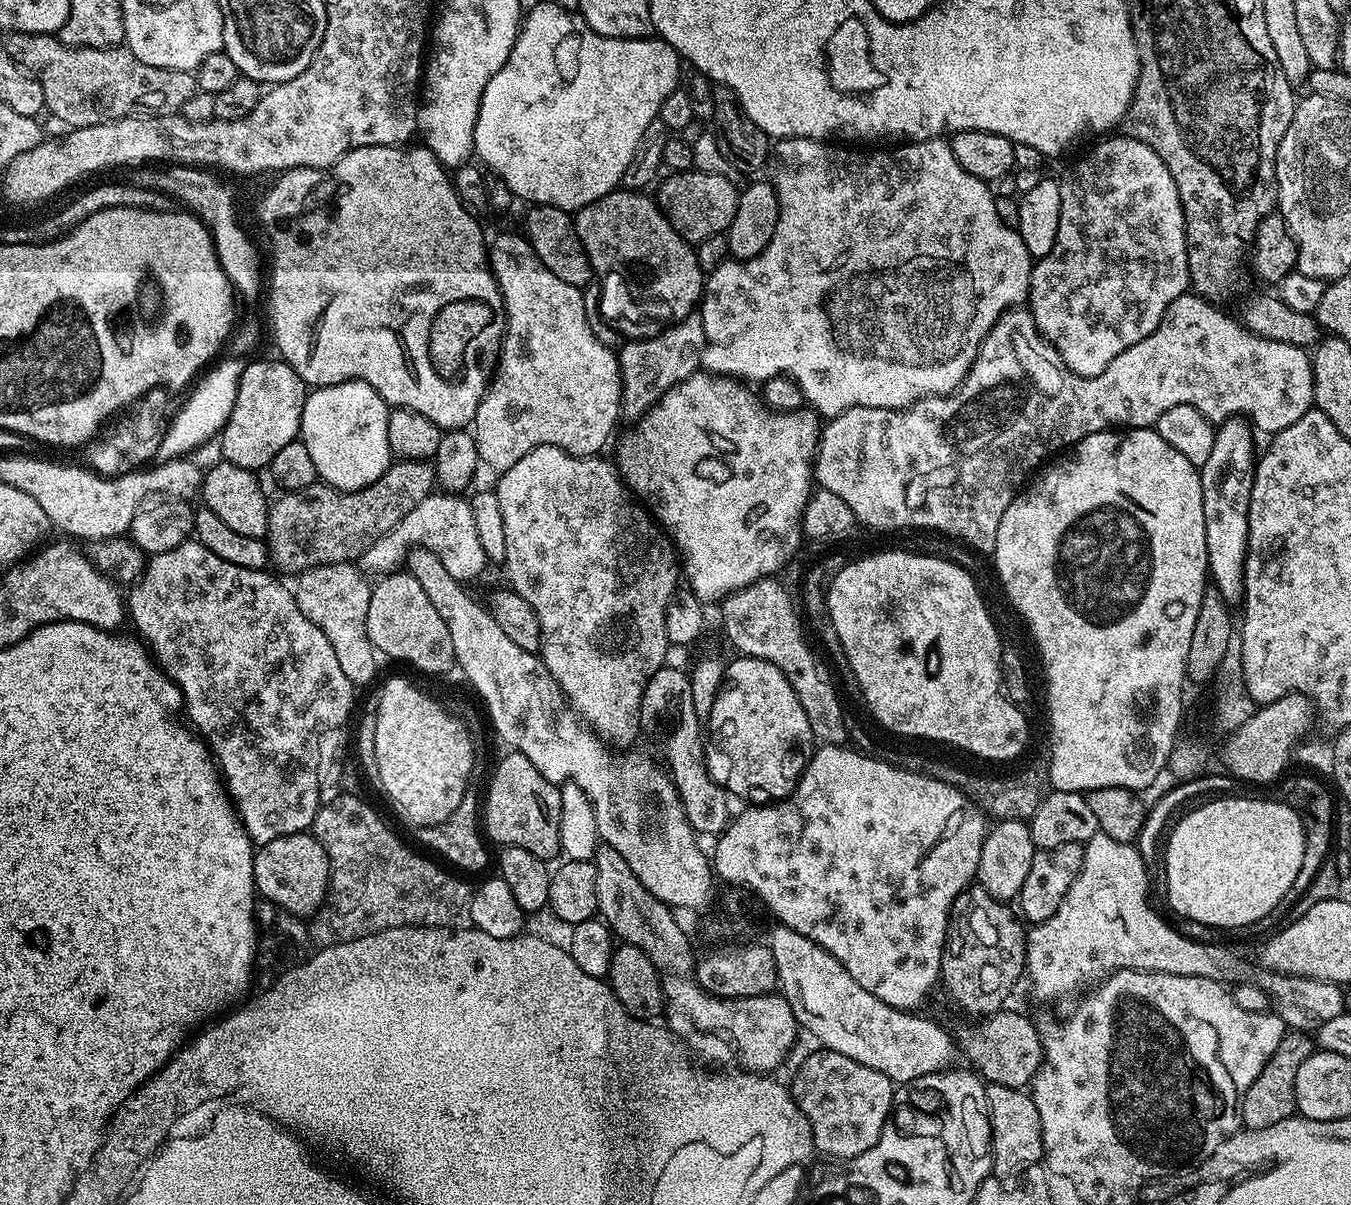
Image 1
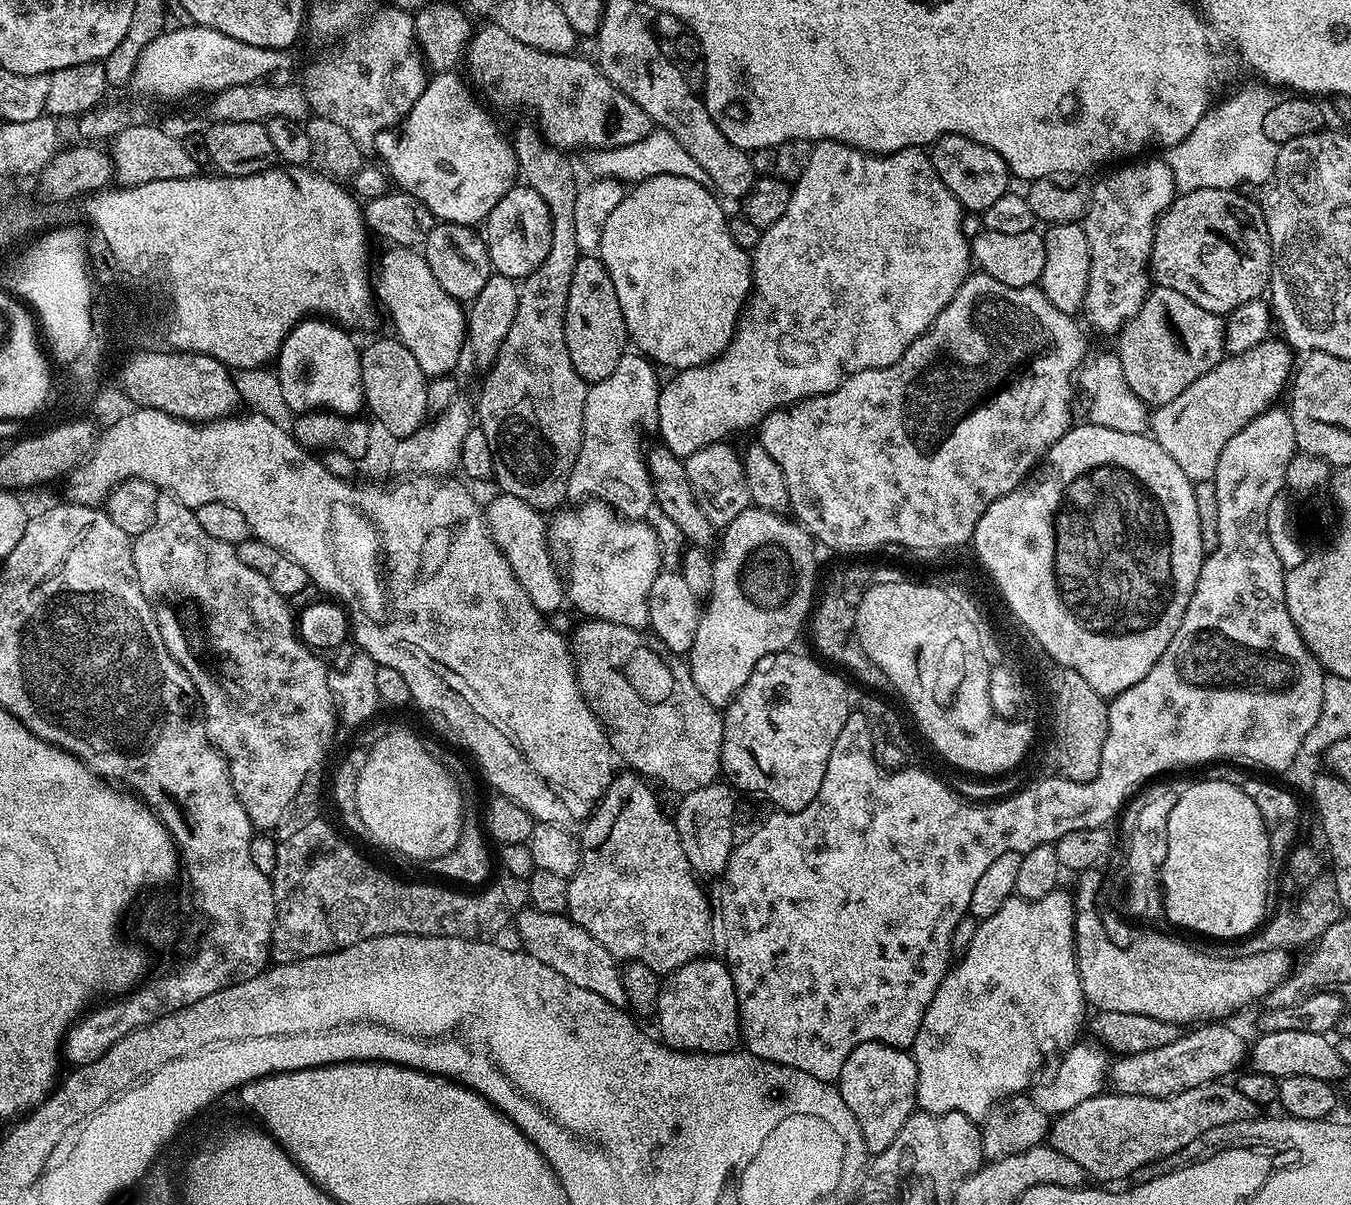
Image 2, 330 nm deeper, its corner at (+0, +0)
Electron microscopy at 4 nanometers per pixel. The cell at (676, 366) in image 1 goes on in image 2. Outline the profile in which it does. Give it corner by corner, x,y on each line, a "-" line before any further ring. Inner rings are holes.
625,354
618,362
618,366
614,366
614,374
610,374
610,378
602,378
602,382
591,385
588,389
582,446
580,456
570,474
568,500
572,502
583,502
589,498
600,500
603,504
615,508
621,516
629,520
644,520
654,501
648,461
642,448
640,452
640,428
655,429
659,425
658,400
662,380
656,377
655,370
657,371
657,369
654,367
653,361
643,354
635,355

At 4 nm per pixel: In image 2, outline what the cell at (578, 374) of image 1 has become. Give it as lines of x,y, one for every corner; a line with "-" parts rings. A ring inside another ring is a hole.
411,247
386,248
380,256
380,269
374,272
374,296
379,307
388,311
396,327
395,339
401,340
406,350
418,358
418,366
422,366
425,376
431,378
455,373
460,351
466,348
468,321
465,305
442,290
438,278
434,278
419,251

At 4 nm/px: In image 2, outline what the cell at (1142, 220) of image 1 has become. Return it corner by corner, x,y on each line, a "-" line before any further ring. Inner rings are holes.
1167,159
1139,160
1125,163
1128,164
1125,168
1102,177
1090,188
1088,211
1084,213
1082,221
1086,242
1090,242
1090,278
1082,312
1083,315
1088,315
1089,322
1100,332
1119,333
1138,314
1150,291
1150,261
1156,224
1165,210
1172,207
1172,201
1178,195
1174,174

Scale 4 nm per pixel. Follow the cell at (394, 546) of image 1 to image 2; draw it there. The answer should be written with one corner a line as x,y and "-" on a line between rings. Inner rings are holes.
496,494
486,504
488,530
492,533
492,541
500,548
500,553
510,562
510,570
514,570
514,578
522,582
522,590
530,594
530,602
539,612
551,614
566,604
566,584
562,579
561,569
552,558
552,549
548,546
549,525
543,520
541,509
522,502
522,498

